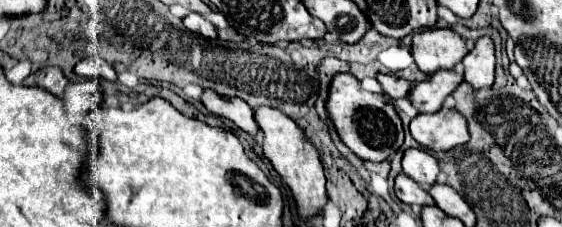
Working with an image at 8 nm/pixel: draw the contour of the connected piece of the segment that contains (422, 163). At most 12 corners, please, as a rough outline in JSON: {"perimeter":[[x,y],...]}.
{"perimeter":[[406,149],[402,167],[426,189],[436,183],[438,161],[424,149]]}

